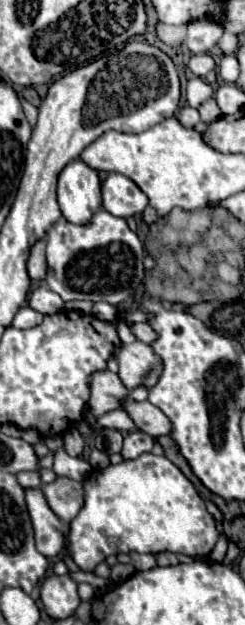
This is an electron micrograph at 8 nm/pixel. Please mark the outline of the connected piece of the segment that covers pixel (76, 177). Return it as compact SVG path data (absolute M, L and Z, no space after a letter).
M75 159L59 175L57 199L63 217L75 225L87 225L101 209L99 173Z

